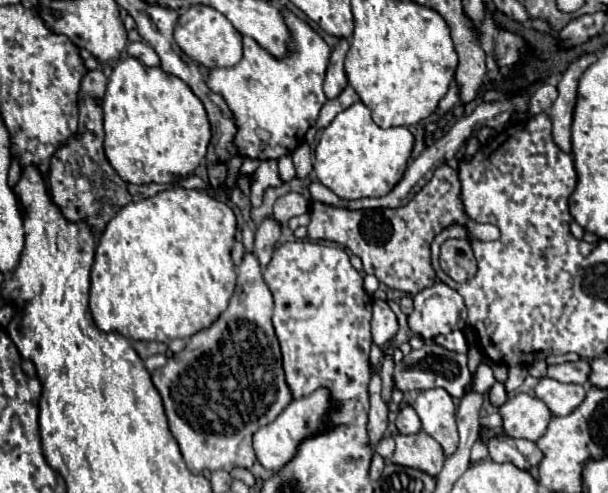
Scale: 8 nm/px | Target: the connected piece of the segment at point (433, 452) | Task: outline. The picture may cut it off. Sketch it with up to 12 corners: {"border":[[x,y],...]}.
{"border":[[424,430],[398,434],[394,464],[438,476],[442,446]]}

